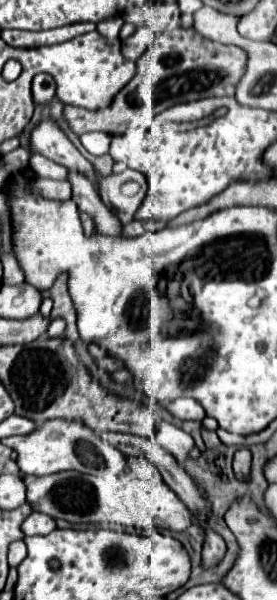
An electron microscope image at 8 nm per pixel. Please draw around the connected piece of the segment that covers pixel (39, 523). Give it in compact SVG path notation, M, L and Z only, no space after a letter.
M34 511L32 515L28 515L28 519L24 519L22 529L24 529L24 535L48 535L50 531L56 529L56 523L52 517Z

